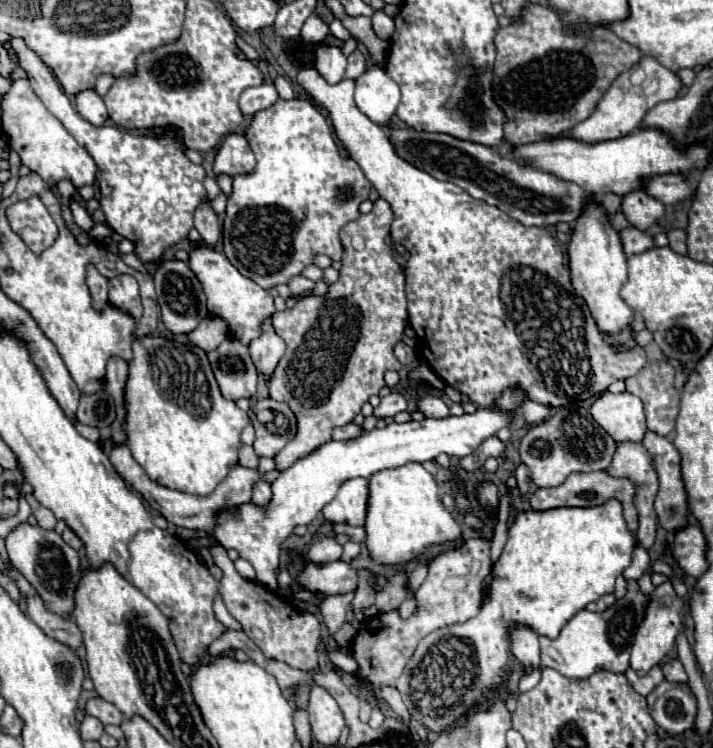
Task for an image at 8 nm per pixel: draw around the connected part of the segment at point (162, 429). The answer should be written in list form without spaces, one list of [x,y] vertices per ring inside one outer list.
[[[146,336],[136,340],[132,348],[134,358],[130,362],[130,376],[126,382],[126,446],[152,482],[186,494],[212,494],[228,472],[238,466],[238,450],[242,446],[240,434],[250,422],[248,414],[240,410],[234,400],[226,400],[222,396],[206,352],[198,346],[188,348],[174,340]]]

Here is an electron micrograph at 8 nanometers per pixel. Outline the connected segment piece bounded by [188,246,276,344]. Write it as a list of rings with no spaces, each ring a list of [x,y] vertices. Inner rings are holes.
[[[198,246],[198,248],[190,250],[190,262],[188,264],[204,288],[210,314],[220,316],[228,324],[230,336],[240,340],[242,344],[250,344],[256,336],[260,336],[262,322],[276,312],[272,296],[264,288],[260,288],[254,280],[242,276],[230,264],[230,260],[224,254],[216,252],[214,248]]]

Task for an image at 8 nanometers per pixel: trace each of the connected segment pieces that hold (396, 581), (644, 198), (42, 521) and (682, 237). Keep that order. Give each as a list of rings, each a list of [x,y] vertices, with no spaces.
[[[392,574],[386,578],[386,586],[382,592],[376,594],[376,608],[378,612],[390,612],[390,610],[396,610],[404,598],[406,598],[406,592],[404,592],[404,584],[406,584],[406,574]]]
[[[638,190],[638,192],[630,192],[622,198],[622,210],[626,214],[626,220],[634,228],[646,232],[660,216],[664,216],[666,206],[660,200],[646,194],[644,190]]]
[[[26,494],[24,496],[26,498],[26,502],[30,504],[30,508],[32,508],[32,514],[36,516],[36,520],[38,520],[38,526],[40,528],[44,528],[44,530],[54,530],[54,526],[56,526],[56,516],[48,510],[48,508],[44,508],[32,494]]]
[[[670,230],[668,232],[668,240],[670,240],[670,248],[678,254],[686,254],[686,232],[684,230]]]

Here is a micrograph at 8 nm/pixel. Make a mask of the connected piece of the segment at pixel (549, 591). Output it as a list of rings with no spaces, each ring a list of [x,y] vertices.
[[[606,500],[604,504],[592,508],[520,512],[512,520],[504,552],[492,568],[494,582],[490,584],[488,594],[482,598],[478,616],[464,624],[454,624],[426,636],[406,664],[402,676],[396,680],[396,688],[400,690],[412,720],[420,720],[432,732],[444,732],[446,728],[454,726],[454,722],[458,722],[474,704],[480,704],[490,690],[502,686],[510,666],[508,628],[514,624],[526,624],[542,636],[556,638],[560,628],[576,612],[584,610],[600,596],[614,592],[616,578],[630,566],[636,544],[638,538],[628,530],[622,504],[618,500]]]

